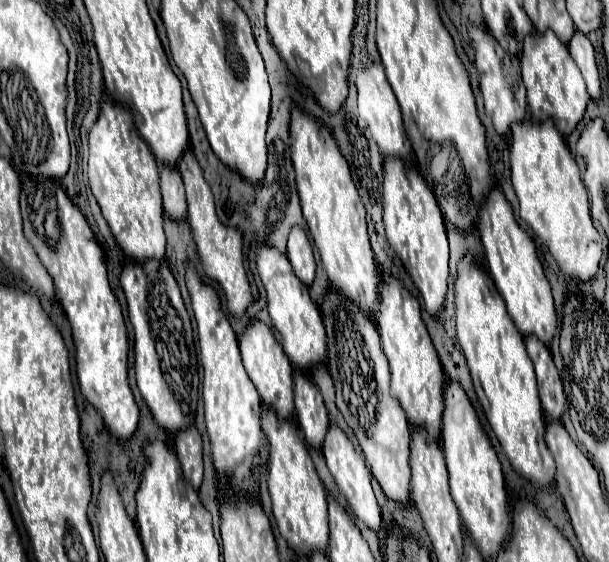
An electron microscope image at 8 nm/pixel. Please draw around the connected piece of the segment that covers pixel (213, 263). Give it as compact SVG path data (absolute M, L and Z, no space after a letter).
M187 151L183 155L183 159L179 161L179 173L183 177L185 183L185 193L187 193L187 221L191 225L191 233L197 245L197 253L201 259L201 267L205 271L205 275L213 281L217 281L217 285L223 289L225 295L225 307L229 309L229 313L233 317L241 317L251 301L251 291L249 291L249 281L245 275L245 267L243 267L243 259L241 259L241 249L243 249L243 235L237 227L229 227L223 225L217 217L215 203L213 203L213 195L211 189L207 185L207 181L203 179L203 171L195 159L195 155L191 151Z

